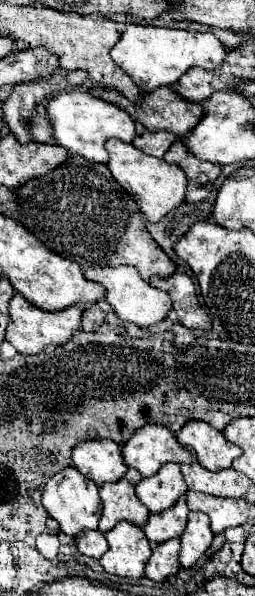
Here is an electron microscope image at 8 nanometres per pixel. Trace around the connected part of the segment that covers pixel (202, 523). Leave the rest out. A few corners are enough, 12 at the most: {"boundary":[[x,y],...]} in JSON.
{"boundary":[[190,513],[180,563],[196,565],[214,539],[204,513]]}

